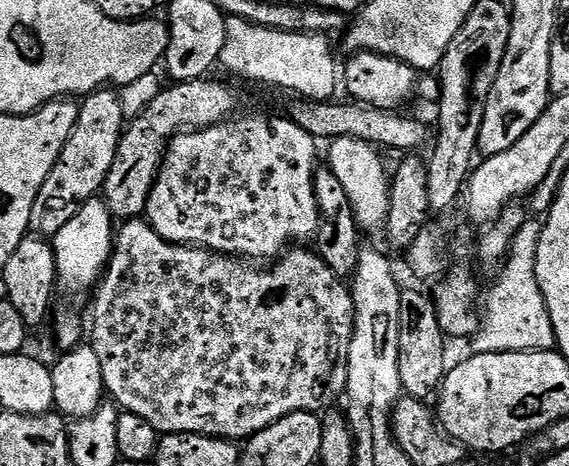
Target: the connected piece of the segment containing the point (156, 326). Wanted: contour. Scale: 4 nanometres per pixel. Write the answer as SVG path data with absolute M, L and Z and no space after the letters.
M143 218L127 220L123 224L124 227L115 232L114 242L112 244L112 258L108 261L108 266L95 288L94 296L96 300L92 303L92 339L90 345L94 349L94 353L98 353L98 361L102 364L102 381L104 382L104 390L114 400L117 408L134 413L138 417L142 417L142 421L150 421L150 425L154 425L154 429L161 433L187 433L190 435L209 435L212 439L227 439L229 441L247 441L252 436L257 435L262 429L266 429L266 425L274 425L274 421L278 421L282 417L286 417L290 413L298 413L299 411L315 411L323 412L325 409L331 408L336 398L343 396L348 390L348 358L350 357L350 343L352 334L354 333L354 323L356 321L356 310L354 309L354 301L352 300L352 292L349 284L345 280L339 279L334 273L334 269L330 269L330 265L326 265L326 261L316 254L315 250L306 248L304 245L296 245L279 256L265 271L259 271L259 266L249 265L243 258L233 257L231 255L222 255L219 251L208 251L205 247L185 247L183 243L171 243L158 235L158 233Z

